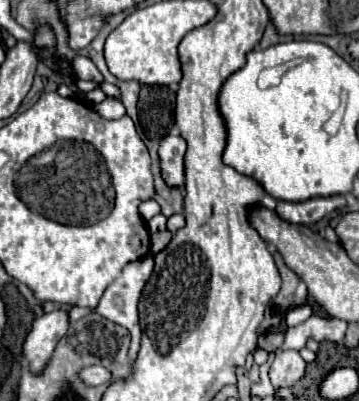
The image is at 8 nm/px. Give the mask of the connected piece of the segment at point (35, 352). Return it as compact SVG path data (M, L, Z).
M53 310L37 318L23 342L23 356L27 358L27 368L33 374L41 374L51 358L49 346L57 346L59 338L65 336L69 328L67 312Z

